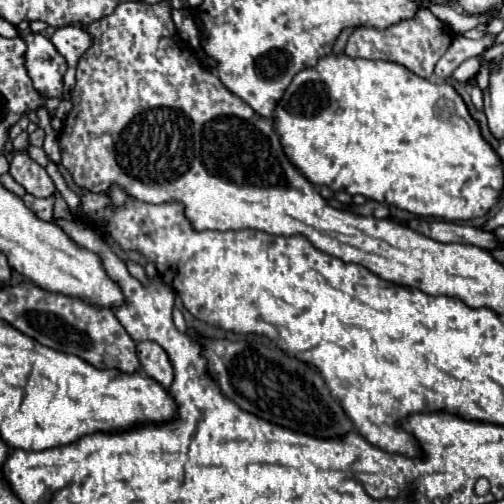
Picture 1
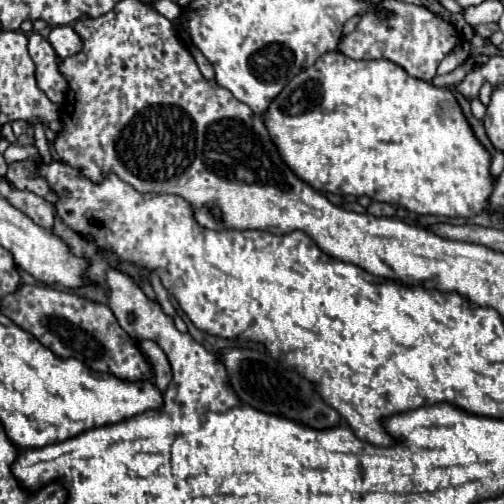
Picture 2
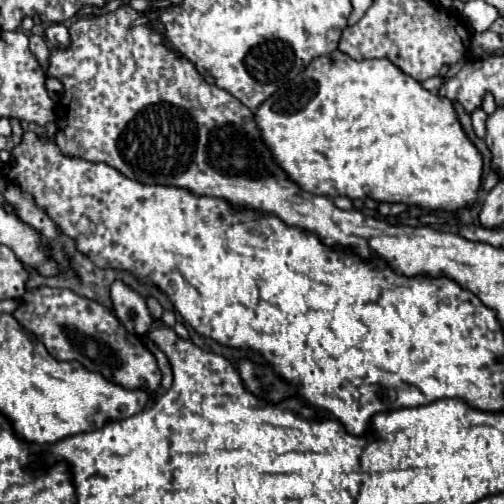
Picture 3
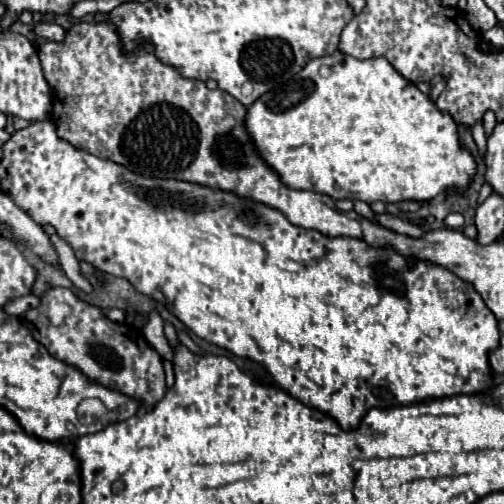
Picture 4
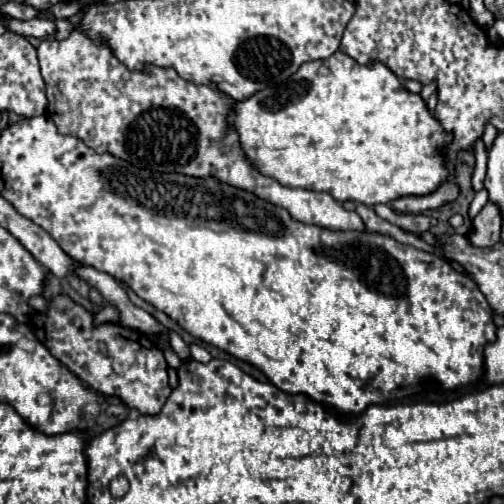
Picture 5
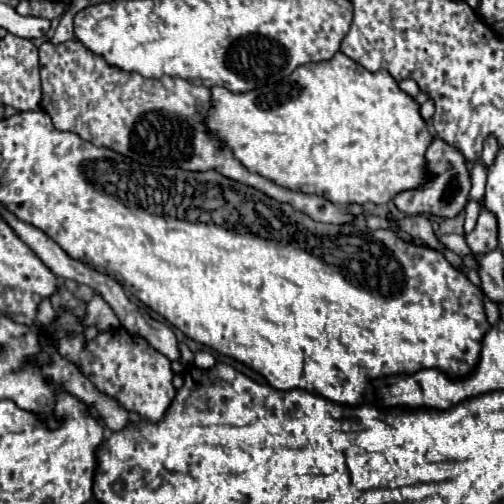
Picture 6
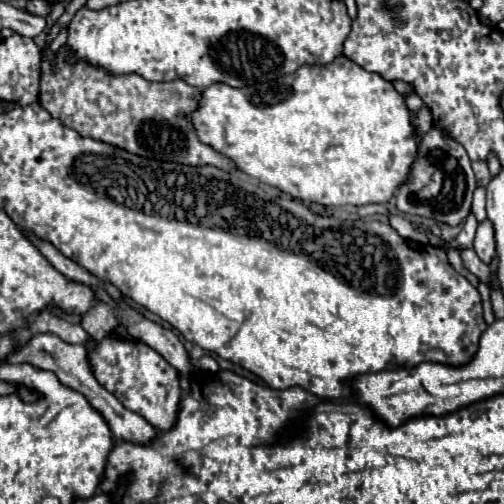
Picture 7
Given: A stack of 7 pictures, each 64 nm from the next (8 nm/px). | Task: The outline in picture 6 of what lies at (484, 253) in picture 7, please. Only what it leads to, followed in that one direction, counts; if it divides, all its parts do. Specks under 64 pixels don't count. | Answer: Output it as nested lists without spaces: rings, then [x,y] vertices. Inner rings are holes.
[[[482,210],[476,222],[476,228],[466,234],[466,244],[468,248],[476,254],[476,252],[490,252],[492,248],[498,246],[498,224],[496,224],[496,216],[490,210]]]

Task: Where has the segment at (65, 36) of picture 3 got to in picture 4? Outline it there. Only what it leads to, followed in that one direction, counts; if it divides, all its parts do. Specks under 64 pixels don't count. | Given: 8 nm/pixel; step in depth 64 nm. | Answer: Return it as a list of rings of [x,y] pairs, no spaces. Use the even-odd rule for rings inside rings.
[[[42,22],[42,24],[38,24],[38,26],[36,26],[36,34],[38,34],[40,38],[52,40],[52,42],[62,42],[64,36],[66,36],[64,28],[58,26],[58,24],[54,24],[54,22]]]

